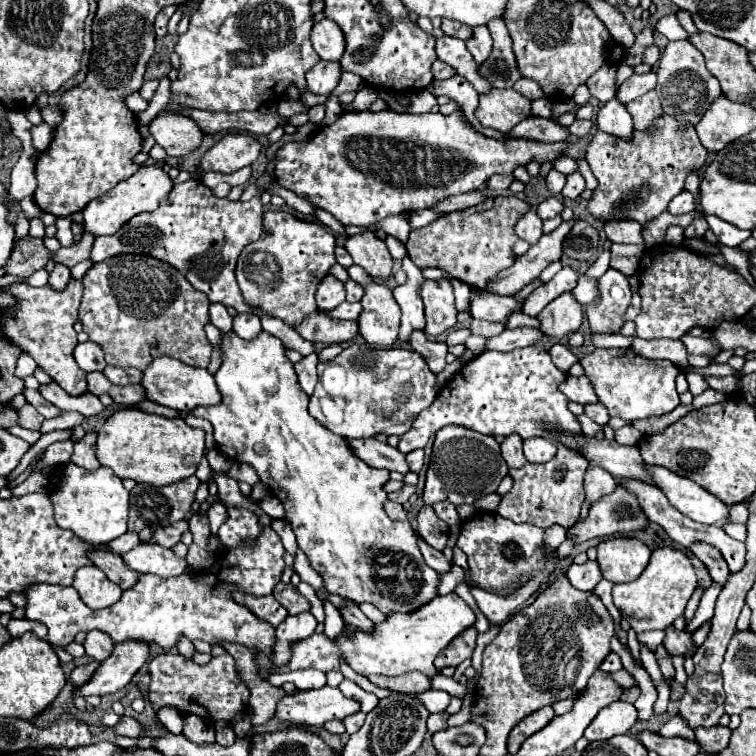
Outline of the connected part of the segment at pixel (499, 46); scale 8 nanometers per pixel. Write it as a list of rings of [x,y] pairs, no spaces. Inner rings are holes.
[[[491,19],[487,23],[493,37],[491,57],[483,63],[481,73],[499,89],[511,89],[517,79],[521,79],[515,55],[511,51],[511,35],[503,19]]]

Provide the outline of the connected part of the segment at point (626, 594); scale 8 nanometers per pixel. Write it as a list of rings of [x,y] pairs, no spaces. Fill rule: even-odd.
[[[661,547],[655,549],[647,569],[631,583],[613,585],[613,603],[621,615],[629,621],[637,635],[647,631],[665,631],[677,617],[683,615],[689,597],[697,587],[697,577],[691,561],[681,549]]]

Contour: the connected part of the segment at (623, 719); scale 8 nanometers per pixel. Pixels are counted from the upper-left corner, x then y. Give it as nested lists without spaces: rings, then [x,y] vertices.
[[[615,701],[609,707],[601,709],[599,715],[585,729],[585,739],[603,741],[615,735],[625,735],[631,725],[637,721],[637,709],[633,703]]]

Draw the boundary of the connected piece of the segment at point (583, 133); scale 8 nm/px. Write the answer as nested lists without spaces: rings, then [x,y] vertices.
[[[575,119],[575,123],[569,127],[569,133],[571,135],[575,135],[575,137],[587,137],[589,133],[591,133],[591,129],[593,129],[593,121],[579,121],[579,119]]]

